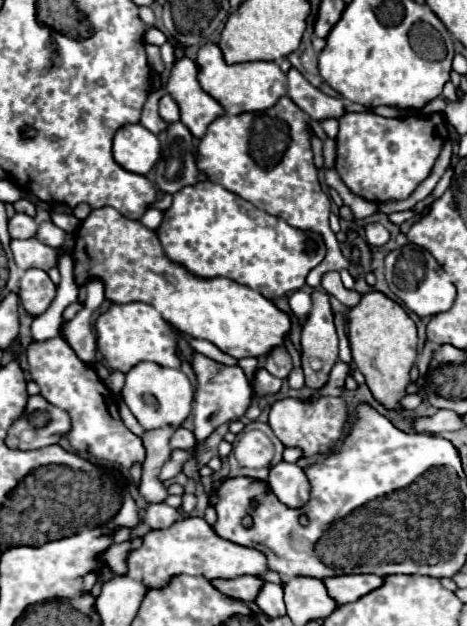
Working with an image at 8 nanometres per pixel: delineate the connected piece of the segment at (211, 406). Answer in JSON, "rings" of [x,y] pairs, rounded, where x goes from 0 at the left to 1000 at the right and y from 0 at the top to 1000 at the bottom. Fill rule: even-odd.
{"rings":[[[433,564],[411,567],[411,589],[420,599],[420,647],[415,647],[415,682],[411,692],[420,698],[420,717],[475,679],[514,669],[535,644],[540,634],[570,634],[591,631],[600,625],[604,609],[587,599],[578,599],[570,589],[552,589],[544,605],[531,605],[522,599],[522,589],[514,583],[480,583],[467,580]]]}

